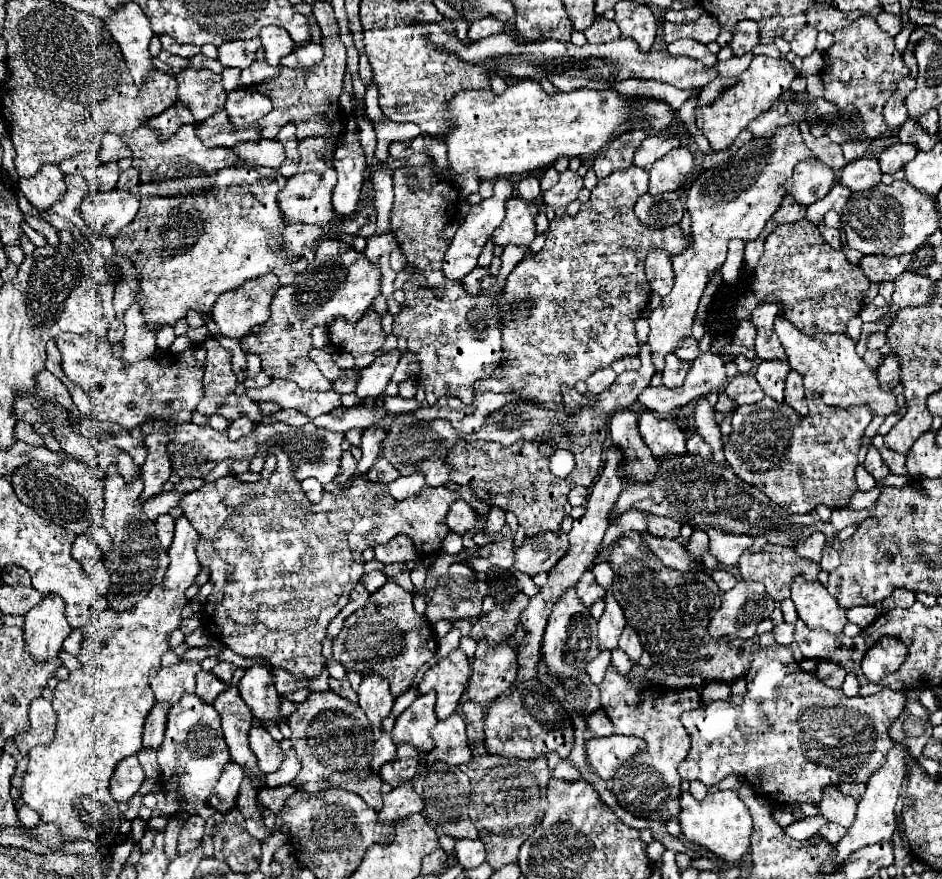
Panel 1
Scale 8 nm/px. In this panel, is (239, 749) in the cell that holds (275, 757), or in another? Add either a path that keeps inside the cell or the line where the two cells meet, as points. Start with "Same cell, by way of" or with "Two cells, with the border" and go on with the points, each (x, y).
Two cells, with the border (253, 726), (249, 732), (249, 744), (252, 748), (252, 751), (256, 754), (258, 767), (260, 767), (260, 769), (265, 773), (265, 775)

